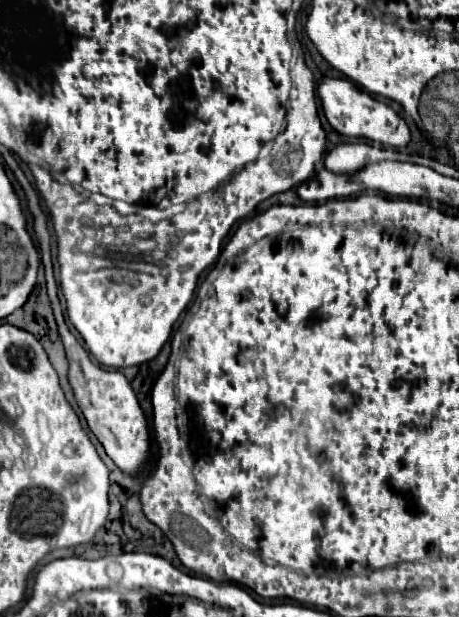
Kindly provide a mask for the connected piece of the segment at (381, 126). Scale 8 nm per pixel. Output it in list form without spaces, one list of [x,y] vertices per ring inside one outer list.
[[[325,77],[321,85],[317,87],[323,111],[327,121],[335,131],[347,137],[363,137],[369,141],[377,141],[389,147],[405,147],[411,141],[411,131],[403,117],[399,117],[397,111],[393,111],[389,105],[373,99],[367,91],[359,89],[355,83],[347,79],[329,79]]]

